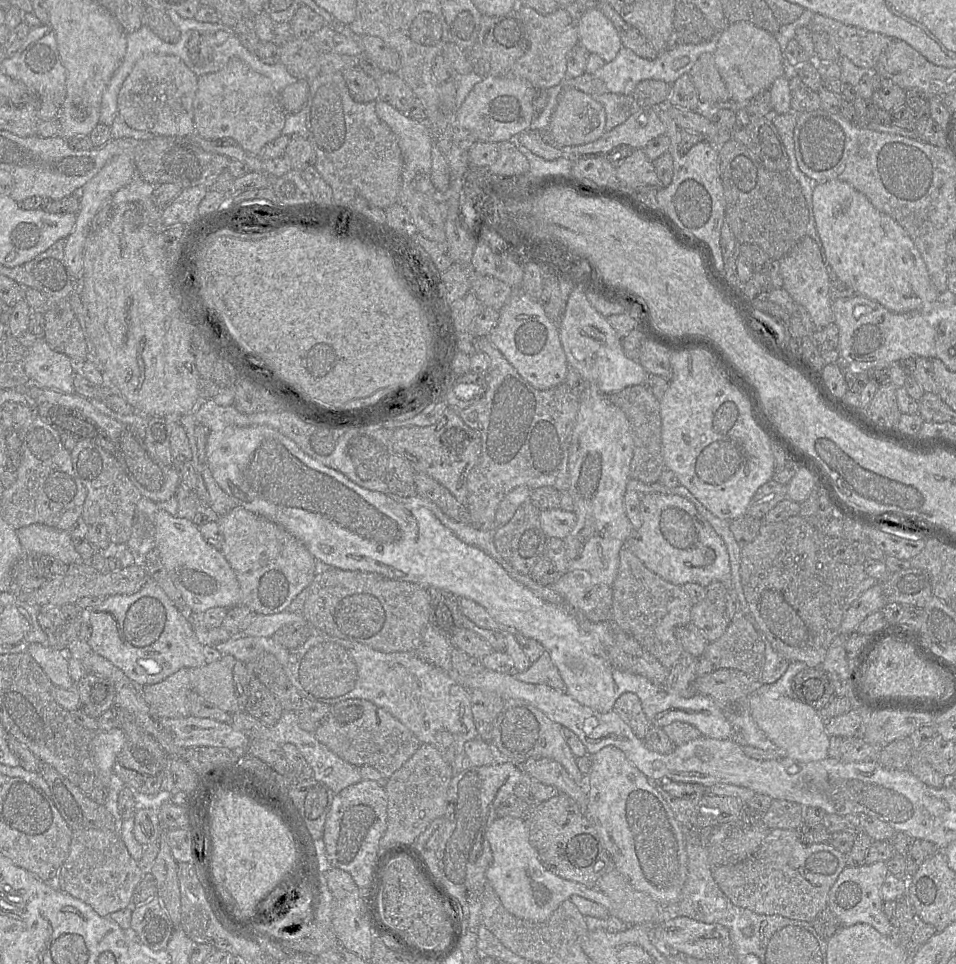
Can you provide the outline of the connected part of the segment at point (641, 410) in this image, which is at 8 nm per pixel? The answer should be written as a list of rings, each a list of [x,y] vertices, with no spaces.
[[[644,385],[627,387],[607,396],[608,400],[626,415],[631,426],[634,442],[633,457],[630,463],[630,477],[645,484],[659,481],[666,468],[662,457],[660,402]]]

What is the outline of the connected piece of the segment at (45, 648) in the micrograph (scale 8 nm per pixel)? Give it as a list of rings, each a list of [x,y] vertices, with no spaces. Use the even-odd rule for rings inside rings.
[[[30,643],[26,652],[37,662],[58,688],[72,689],[74,682],[69,674],[68,657],[64,652],[53,648],[49,644]]]

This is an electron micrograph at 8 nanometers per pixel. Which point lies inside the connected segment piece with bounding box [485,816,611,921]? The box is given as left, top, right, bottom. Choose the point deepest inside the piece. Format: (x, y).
(526, 889)

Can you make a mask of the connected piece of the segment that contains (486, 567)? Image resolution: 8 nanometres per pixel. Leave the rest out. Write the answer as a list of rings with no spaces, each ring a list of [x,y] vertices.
[[[266,425],[228,426],[220,431],[209,431],[206,460],[215,481],[237,506],[281,526],[298,539],[316,560],[331,566],[331,569],[376,573],[426,589],[433,587],[445,590],[484,607],[502,629],[536,640],[550,655],[565,684],[566,693],[581,705],[599,713],[607,713],[623,693],[630,692],[638,696],[650,724],[663,728],[678,721],[694,726],[702,736],[708,738],[734,738],[724,711],[713,700],[699,693],[692,698],[683,698],[666,685],[654,684],[641,675],[613,667],[596,634],[583,631],[572,615],[540,599],[513,580],[482,550],[459,540],[430,510],[408,507],[382,493],[360,487],[341,472],[311,458],[292,439]]]

